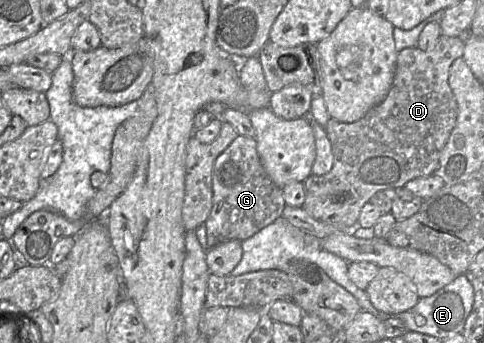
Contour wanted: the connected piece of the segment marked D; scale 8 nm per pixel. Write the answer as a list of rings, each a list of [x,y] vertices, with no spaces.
[[[441,35],[431,51],[418,47],[405,48],[397,54],[394,79],[385,99],[358,121],[342,123],[329,118],[325,131],[331,142],[332,169],[321,176],[311,174],[305,181],[304,210],[314,219],[333,224],[342,230],[357,226],[362,207],[378,191],[403,187],[408,181],[430,176],[439,167],[439,155],[455,127],[458,105],[449,86],[452,63],[462,57],[463,36]]]

